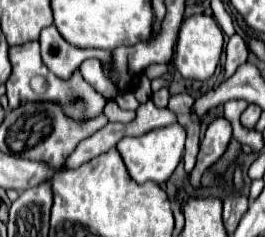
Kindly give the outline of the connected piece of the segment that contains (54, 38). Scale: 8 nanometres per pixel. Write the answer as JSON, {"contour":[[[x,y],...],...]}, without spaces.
{"contour":[[[47,26],[41,32],[39,42],[41,42],[41,58],[43,58],[45,66],[59,78],[69,78],[73,74],[73,70],[79,68],[79,64],[87,58],[97,58],[104,66],[112,60],[111,52],[81,50],[81,48],[71,46],[67,40],[61,38],[61,34],[55,26]]]}

